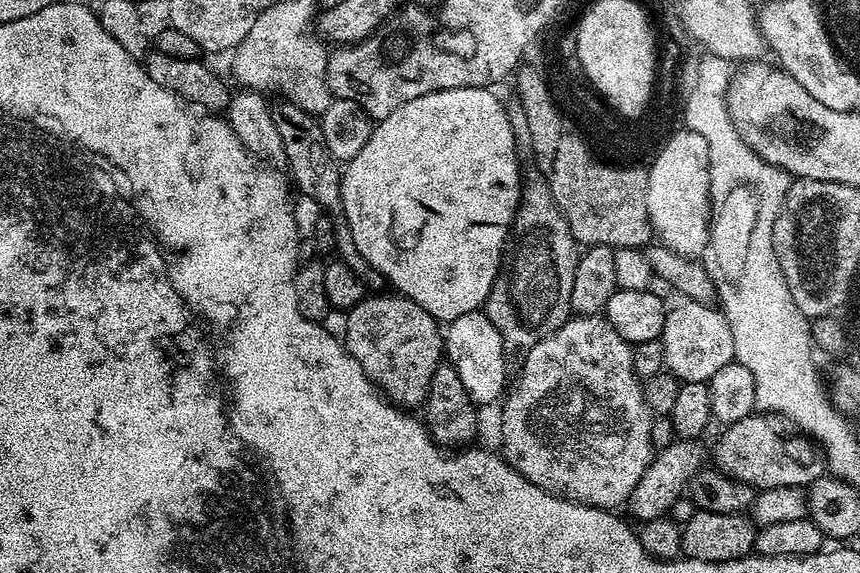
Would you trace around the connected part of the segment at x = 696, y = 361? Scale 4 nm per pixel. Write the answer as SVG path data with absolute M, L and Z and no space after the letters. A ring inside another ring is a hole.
M689 300L680 302L677 308L667 309L668 317L664 323L664 332L659 342L664 348L664 368L677 380L690 382L707 382L712 379L722 366L733 363L734 338L724 318L724 313L712 308L708 302L700 303Z

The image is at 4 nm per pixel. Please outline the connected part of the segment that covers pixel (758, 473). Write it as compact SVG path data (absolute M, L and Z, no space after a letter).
M753 414L727 425L723 431L724 433L716 440L714 467L717 472L726 474L731 480L748 484L757 490L777 488L778 486L804 488L811 486L814 481L825 475L826 461L820 445L809 440L799 431L793 430L781 417L775 414Z

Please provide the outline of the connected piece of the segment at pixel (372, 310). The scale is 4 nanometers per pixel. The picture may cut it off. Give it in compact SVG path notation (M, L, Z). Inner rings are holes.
M399 294L384 295L365 295L363 300L347 309L348 321L344 324L342 343L393 405L416 410L428 397L434 370L442 363L442 328L430 313L418 306L418 302Z

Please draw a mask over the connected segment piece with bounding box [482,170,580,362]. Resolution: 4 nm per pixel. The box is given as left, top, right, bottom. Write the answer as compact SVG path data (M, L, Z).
M536 170L525 175L522 180L520 193L520 207L516 210L516 217L512 220L510 239L506 251L500 261L500 273L496 275L494 286L490 290L483 311L494 322L494 330L502 336L504 355L509 361L523 361L524 356L538 342L554 330L558 330L573 315L572 300L574 304L574 270L580 261L578 245L571 234L566 218L561 214L544 177Z

